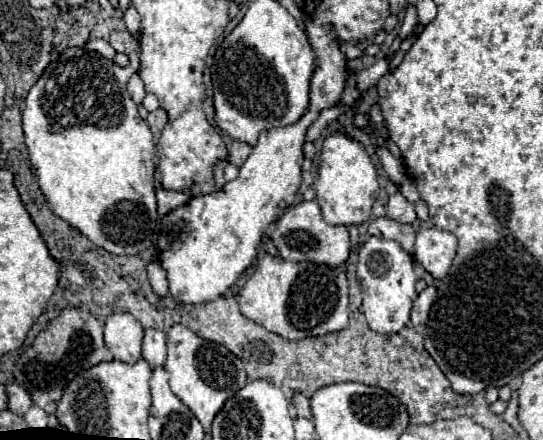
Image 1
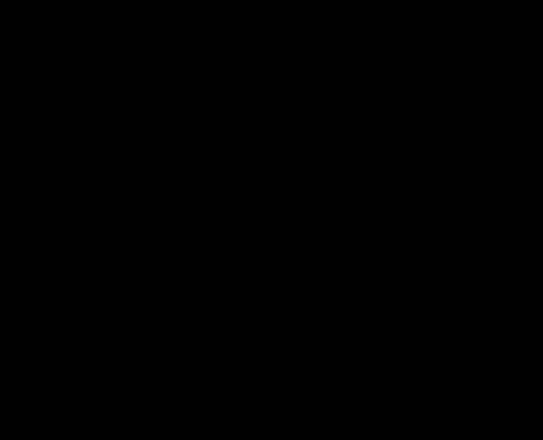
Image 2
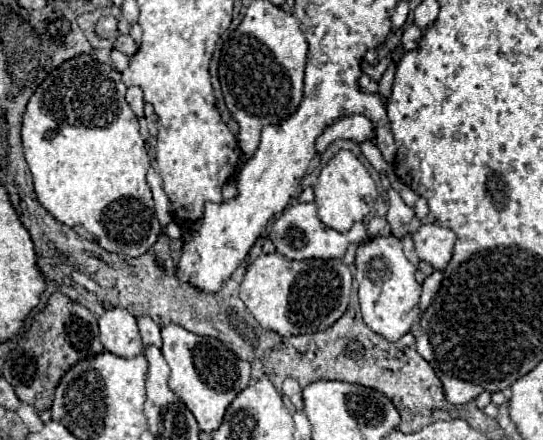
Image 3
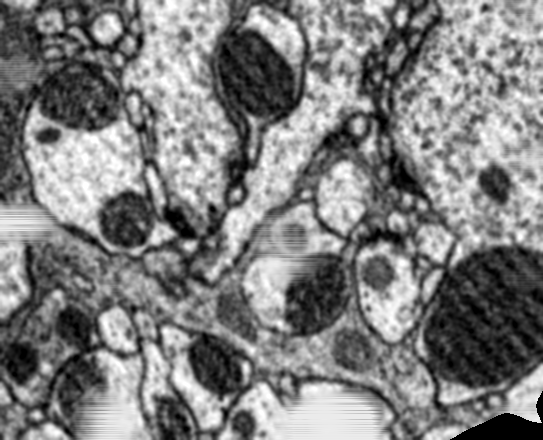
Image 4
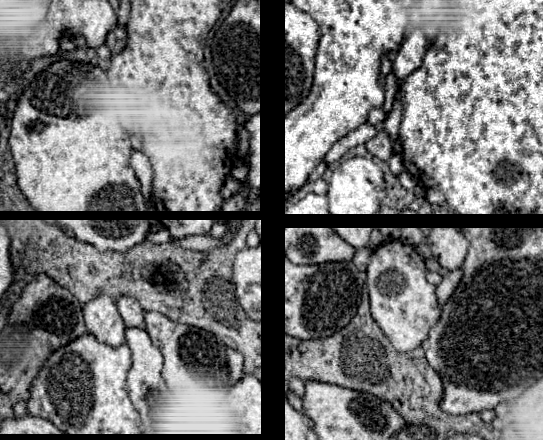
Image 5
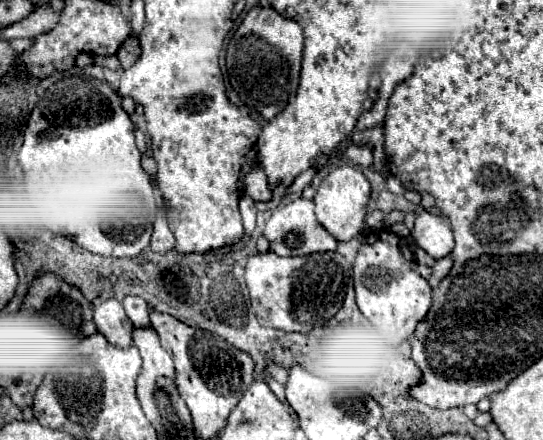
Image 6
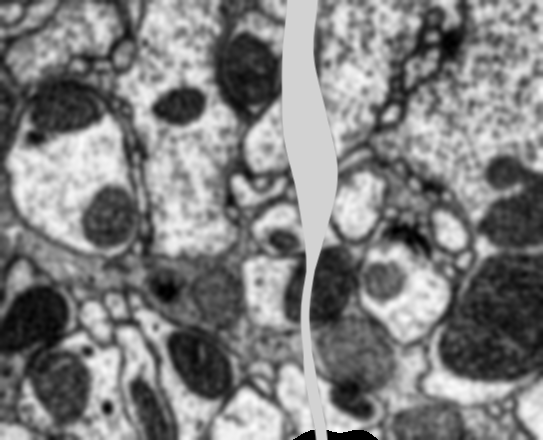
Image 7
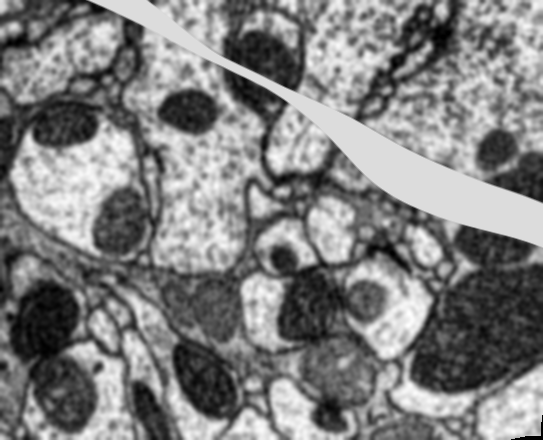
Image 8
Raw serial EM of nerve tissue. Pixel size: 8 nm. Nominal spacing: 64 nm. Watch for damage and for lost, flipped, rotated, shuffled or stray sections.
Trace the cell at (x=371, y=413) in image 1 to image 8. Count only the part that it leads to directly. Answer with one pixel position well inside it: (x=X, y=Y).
(x=320, y=437)

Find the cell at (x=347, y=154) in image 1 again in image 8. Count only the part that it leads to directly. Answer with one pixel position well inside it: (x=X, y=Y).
(x=331, y=225)

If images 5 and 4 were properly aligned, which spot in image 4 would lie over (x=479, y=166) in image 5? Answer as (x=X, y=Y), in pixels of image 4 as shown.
(x=466, y=172)

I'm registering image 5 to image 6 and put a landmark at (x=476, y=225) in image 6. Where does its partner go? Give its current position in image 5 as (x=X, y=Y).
(x=489, y=232)

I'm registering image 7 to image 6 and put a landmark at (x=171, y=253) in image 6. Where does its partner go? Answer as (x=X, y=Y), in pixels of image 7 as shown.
(x=157, y=254)

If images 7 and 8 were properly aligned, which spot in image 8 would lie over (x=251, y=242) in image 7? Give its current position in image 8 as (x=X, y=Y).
(x=253, y=258)

